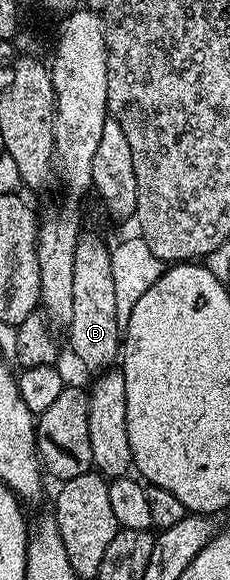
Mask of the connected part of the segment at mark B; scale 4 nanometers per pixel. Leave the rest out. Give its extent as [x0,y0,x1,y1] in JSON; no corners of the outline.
[67,232,123,372]

